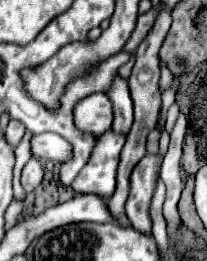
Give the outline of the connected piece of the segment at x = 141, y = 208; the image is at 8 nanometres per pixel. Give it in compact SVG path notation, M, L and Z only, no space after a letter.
M146 154L132 172L130 178L130 196L126 202L126 216L132 228L140 230L142 234L152 234L152 220L150 220L150 200L156 190L156 180L160 172L162 156L160 154Z

